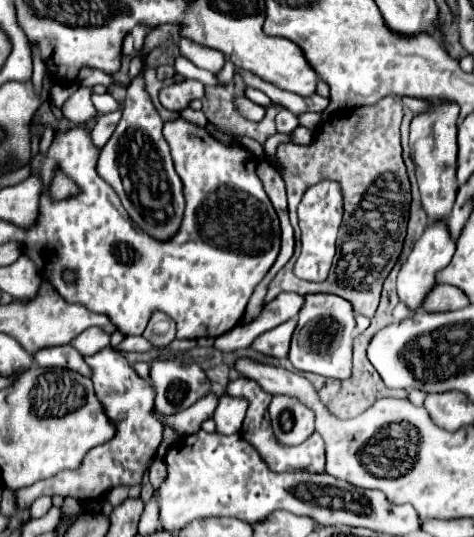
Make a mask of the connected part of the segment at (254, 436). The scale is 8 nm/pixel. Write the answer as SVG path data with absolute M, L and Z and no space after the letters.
M240 377L236 381L232 381L228 385L228 395L232 397L246 397L248 401L248 411L246 411L246 419L244 425L240 429L240 435L260 453L260 457L266 461L266 465L272 471L298 471L298 469L308 469L312 473L324 473L326 469L326 459L324 459L324 441L318 433L314 433L312 437L308 437L308 441L296 445L296 447L284 447L276 441L272 429L270 429L270 413L268 413L268 405L272 401L272 395L268 395L256 381L248 379L248 377Z

